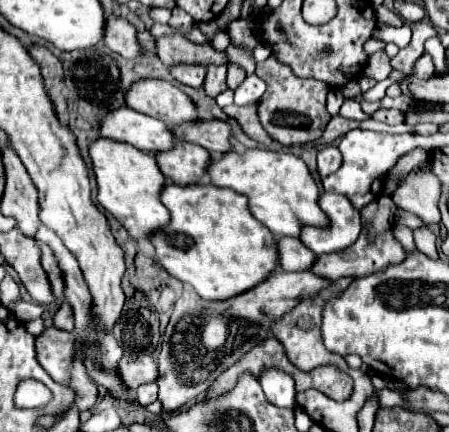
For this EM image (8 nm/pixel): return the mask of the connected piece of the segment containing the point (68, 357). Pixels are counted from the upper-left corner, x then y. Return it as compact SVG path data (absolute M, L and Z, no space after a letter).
M54 326L46 327L36 338L37 360L45 372L59 384L69 384L77 332L67 332Z

